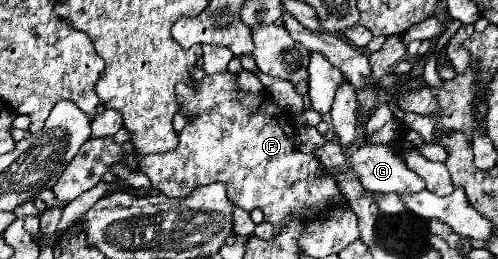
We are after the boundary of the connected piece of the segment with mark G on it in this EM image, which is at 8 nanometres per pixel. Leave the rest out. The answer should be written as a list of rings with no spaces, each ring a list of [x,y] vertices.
[[[363,144],[353,152],[353,170],[359,174],[363,186],[371,192],[417,192],[425,182],[395,154],[391,146]]]

